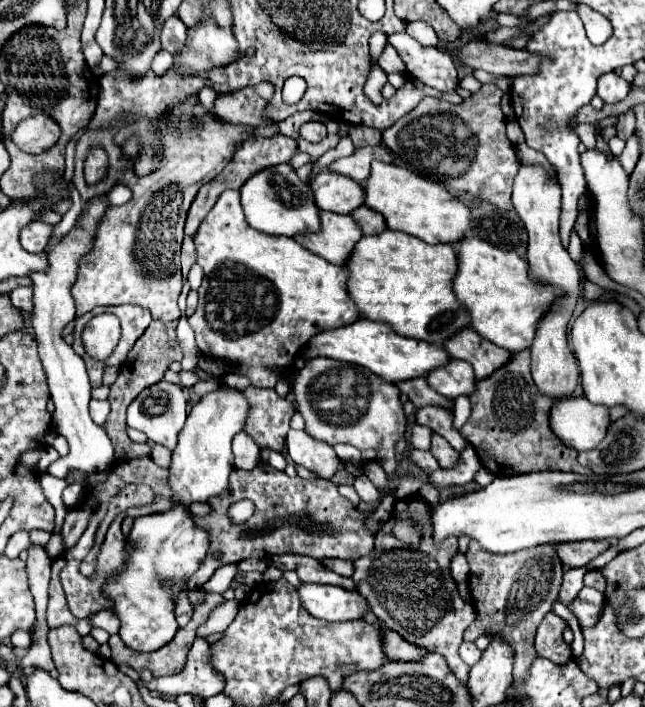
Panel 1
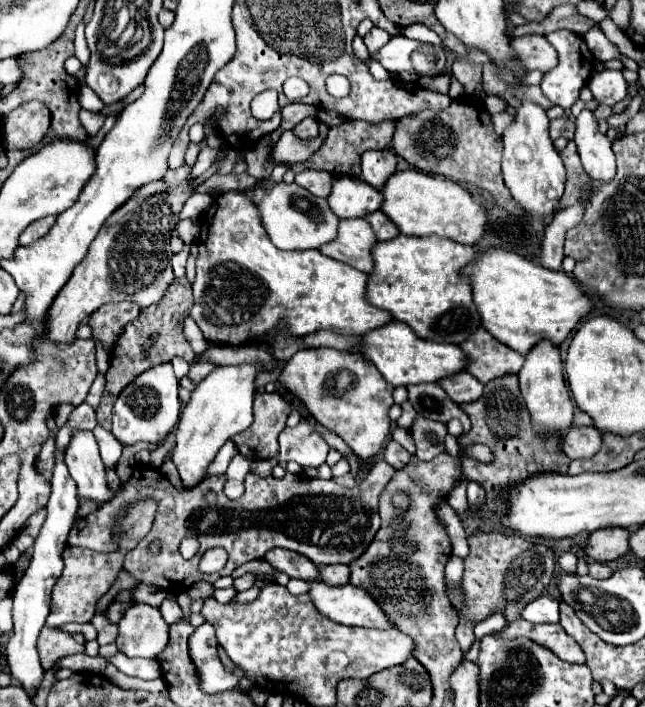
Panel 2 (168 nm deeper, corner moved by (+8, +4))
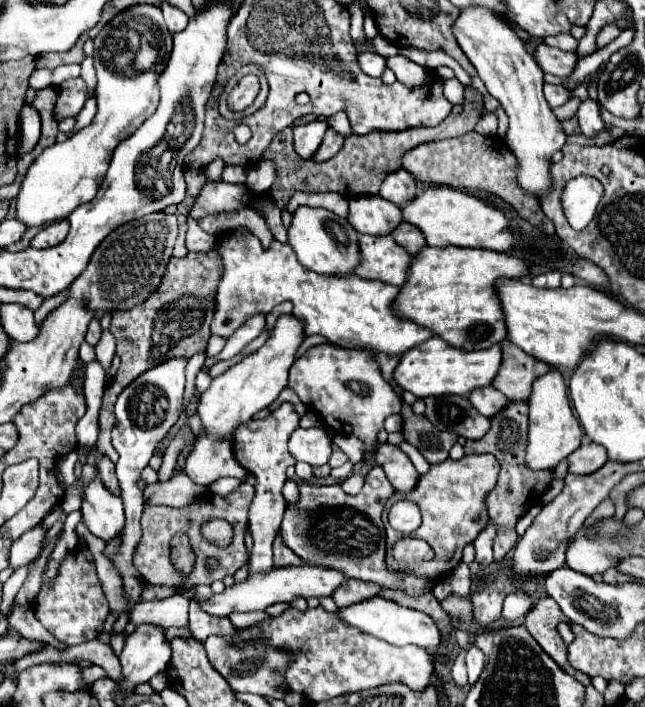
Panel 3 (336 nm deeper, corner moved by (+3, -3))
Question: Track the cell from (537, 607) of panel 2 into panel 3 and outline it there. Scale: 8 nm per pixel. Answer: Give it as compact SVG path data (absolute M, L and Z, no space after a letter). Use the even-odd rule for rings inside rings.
M470 646L466 652L466 668L468 668L468 684L472 686L484 668L484 654L474 646Z

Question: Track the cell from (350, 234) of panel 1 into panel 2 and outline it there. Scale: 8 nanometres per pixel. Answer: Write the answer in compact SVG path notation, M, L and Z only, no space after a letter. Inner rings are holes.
M339 219L337 237L331 243L325 243L319 251L335 261L343 261L363 273L369 273L371 263L371 247L377 237L365 219Z

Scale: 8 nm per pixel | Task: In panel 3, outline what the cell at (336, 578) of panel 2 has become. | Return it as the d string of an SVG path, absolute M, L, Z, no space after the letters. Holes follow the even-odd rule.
M354 578L348 579L332 594L338 608L346 608L346 606L352 606L356 602L364 602L376 596L380 596L380 586L372 582L364 582L364 580L354 580Z

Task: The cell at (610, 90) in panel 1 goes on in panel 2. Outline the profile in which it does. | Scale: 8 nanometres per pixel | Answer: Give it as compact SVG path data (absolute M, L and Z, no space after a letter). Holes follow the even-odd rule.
M601 71L601 73L593 73L587 87L591 89L593 97L599 103L605 105L613 105L621 99L625 99L627 95L627 83L621 75L621 71Z

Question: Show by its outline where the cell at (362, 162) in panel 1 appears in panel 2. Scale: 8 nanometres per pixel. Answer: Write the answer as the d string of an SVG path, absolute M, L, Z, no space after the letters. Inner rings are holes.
M391 149L365 151L361 157L361 179L373 187L381 187L397 169L397 157Z

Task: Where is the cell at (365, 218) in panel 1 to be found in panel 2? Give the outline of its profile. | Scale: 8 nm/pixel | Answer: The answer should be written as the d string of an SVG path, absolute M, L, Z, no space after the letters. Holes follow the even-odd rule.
M373 211L371 215L365 215L365 221L373 227L375 237L379 241L389 241L389 239L393 239L399 233L397 227L391 225L391 221L387 219L387 215L383 215L381 211Z

